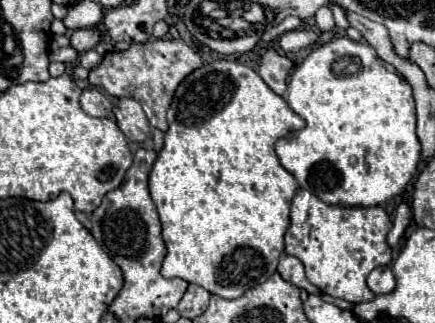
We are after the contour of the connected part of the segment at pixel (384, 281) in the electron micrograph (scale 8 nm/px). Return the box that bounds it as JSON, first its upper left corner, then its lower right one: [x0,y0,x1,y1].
[367,265,395,295]

